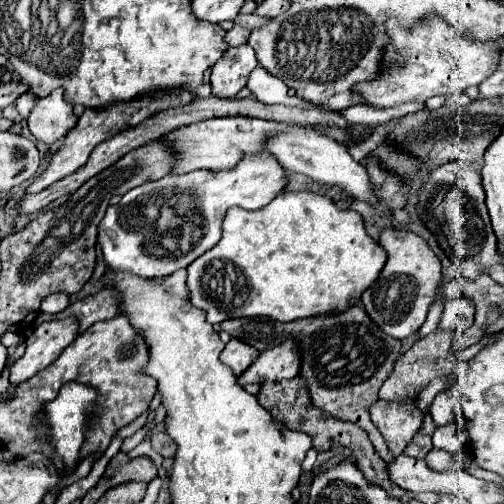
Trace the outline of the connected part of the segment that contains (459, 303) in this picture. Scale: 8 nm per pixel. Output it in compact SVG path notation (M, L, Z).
M464 296L456 300L444 302L444 314L440 320L440 328L446 330L466 330L474 324L474 304Z

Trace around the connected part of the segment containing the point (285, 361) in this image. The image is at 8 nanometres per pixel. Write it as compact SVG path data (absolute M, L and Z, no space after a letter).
M282 342L270 350L264 350L258 360L242 372L238 378L240 386L246 386L250 382L278 382L284 378L294 378L298 374L300 356L296 352L296 346L292 342Z

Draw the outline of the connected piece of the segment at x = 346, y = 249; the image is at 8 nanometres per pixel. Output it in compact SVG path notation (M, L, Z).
M282 192L266 208L260 208L260 210L230 208L226 212L226 218L224 218L224 224L222 224L222 240L188 266L186 286L190 290L190 302L196 308L206 310L208 312L208 322L212 322L212 324L220 324L228 318L240 318L240 316L268 316L268 318L274 318L274 320L280 320L280 322L294 322L294 320L310 318L310 316L344 312L356 300L360 300L362 292L366 288L370 288L370 284L374 284L374 280L378 280L384 264L386 264L386 250L376 240L372 240L368 236L368 232L364 228L364 220L358 212L338 210L336 204L328 196L320 196L320 194L312 194L312 192Z

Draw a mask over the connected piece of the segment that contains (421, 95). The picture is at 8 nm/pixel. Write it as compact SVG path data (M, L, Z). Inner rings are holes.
M428 16L426 22L420 20L412 30L404 28L400 20L390 18L386 20L386 36L388 42L382 50L378 76L354 86L364 102L376 110L396 108L406 102L426 102L432 96L452 96L468 86L482 84L494 70L494 60L498 60L498 52L502 50L494 42L470 40L470 36L450 28L442 16Z

